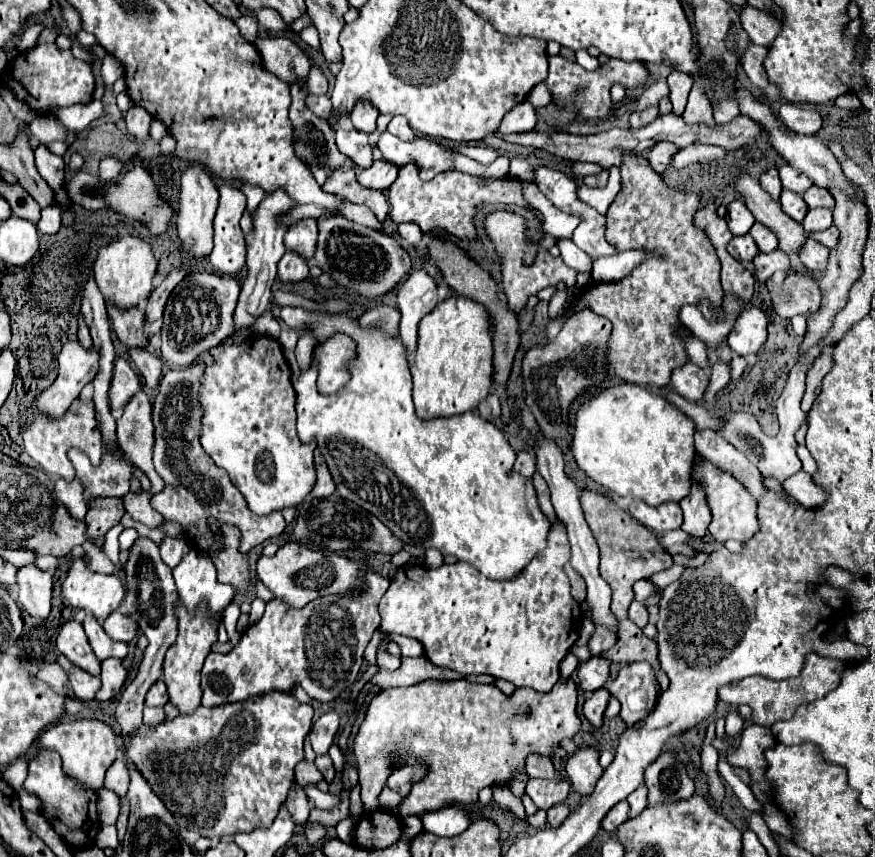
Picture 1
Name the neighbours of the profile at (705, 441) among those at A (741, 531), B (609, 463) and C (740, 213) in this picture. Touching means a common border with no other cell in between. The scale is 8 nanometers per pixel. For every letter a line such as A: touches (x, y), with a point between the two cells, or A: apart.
A: touches (730, 474)
B: touches (693, 442)
C: apart

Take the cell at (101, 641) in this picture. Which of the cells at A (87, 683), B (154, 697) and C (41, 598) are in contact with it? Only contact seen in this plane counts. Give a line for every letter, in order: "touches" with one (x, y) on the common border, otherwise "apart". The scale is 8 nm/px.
A: apart
B: apart
C: apart

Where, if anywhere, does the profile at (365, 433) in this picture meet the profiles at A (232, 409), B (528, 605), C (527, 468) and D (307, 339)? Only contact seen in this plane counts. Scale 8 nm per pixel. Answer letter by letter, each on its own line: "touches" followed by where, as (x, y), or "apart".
A: touches (295, 420)
B: touches (519, 572)
C: touches (517, 471)
D: touches (312, 336)

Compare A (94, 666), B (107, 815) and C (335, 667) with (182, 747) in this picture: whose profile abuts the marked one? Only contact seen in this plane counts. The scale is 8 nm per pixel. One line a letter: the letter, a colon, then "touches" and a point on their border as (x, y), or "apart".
A: apart
B: apart
C: touches (248, 699)

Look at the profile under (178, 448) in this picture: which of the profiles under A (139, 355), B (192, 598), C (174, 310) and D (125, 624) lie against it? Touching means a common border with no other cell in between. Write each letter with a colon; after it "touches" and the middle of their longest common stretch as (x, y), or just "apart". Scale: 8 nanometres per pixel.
A: touches (159, 380)
B: touches (200, 550)
C: touches (181, 367)
D: apart

